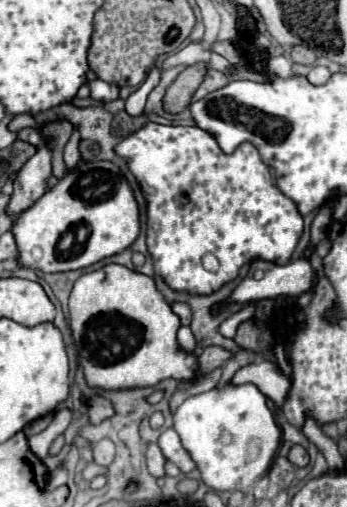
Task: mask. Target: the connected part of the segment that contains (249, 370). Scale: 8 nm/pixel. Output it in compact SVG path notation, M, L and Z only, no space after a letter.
M261 362L261 364L249 364L235 372L231 378L231 384L255 384L261 394L271 398L277 408L285 404L287 390L291 388L291 380L277 368L275 362Z

